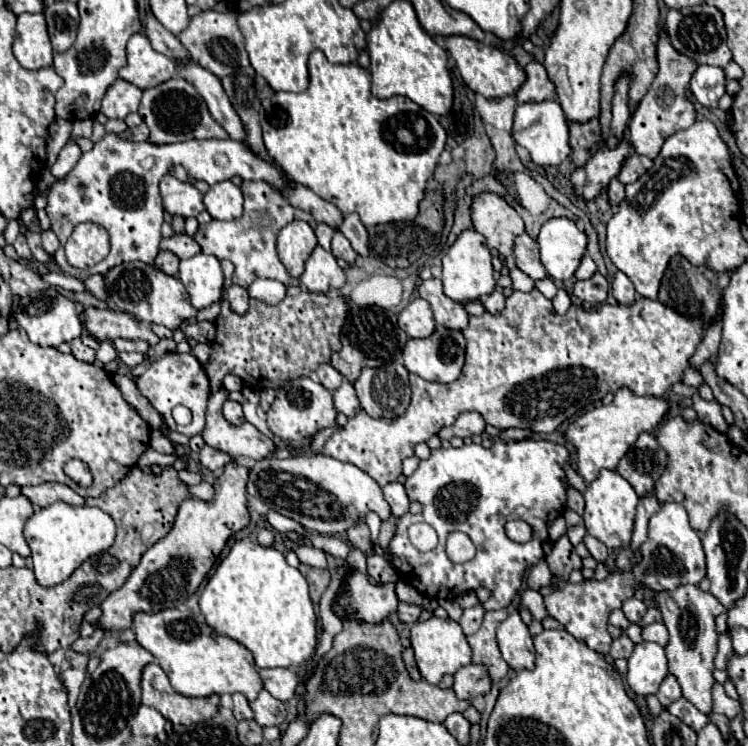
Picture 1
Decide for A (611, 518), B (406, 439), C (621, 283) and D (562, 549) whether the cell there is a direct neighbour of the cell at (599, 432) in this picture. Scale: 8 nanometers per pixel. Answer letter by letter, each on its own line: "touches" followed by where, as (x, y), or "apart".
A: touches (598, 474)
B: touches (637, 394)
C: apart
D: apart

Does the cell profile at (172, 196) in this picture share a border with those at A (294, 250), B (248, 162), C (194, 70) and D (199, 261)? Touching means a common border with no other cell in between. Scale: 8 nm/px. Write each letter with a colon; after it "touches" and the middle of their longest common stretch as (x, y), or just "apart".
A: apart
B: touches (159, 193)
C: apart
D: apart

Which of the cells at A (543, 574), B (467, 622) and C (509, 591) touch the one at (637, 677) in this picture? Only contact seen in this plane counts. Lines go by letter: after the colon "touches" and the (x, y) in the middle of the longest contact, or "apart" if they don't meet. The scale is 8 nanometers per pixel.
A: apart
B: apart
C: apart

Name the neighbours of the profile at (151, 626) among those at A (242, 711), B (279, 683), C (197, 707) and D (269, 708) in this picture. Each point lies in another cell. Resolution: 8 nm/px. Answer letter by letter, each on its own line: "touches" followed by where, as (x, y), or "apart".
A: touches (242, 694)
B: touches (260, 678)
C: touches (179, 692)
D: touches (257, 696)

